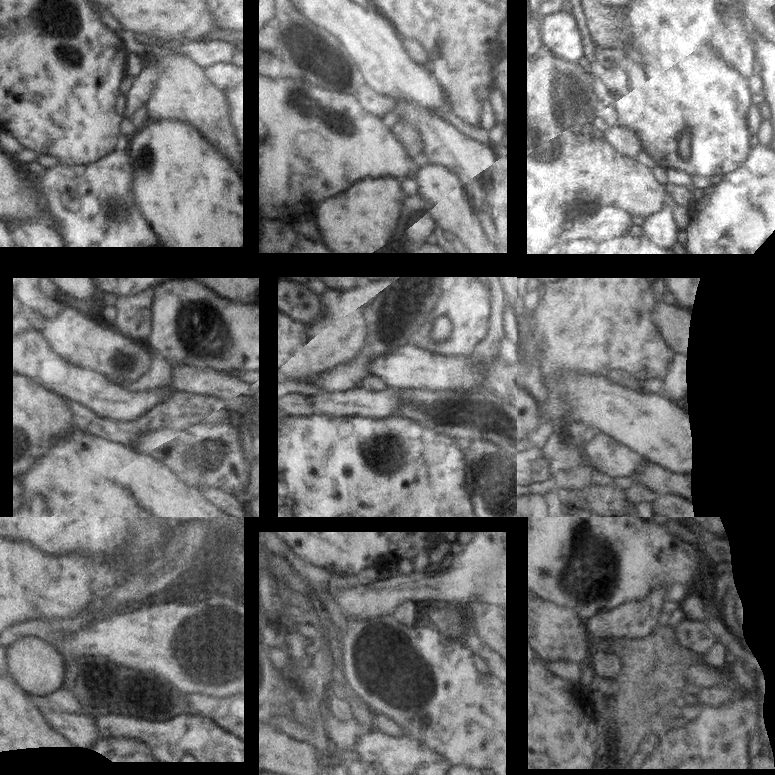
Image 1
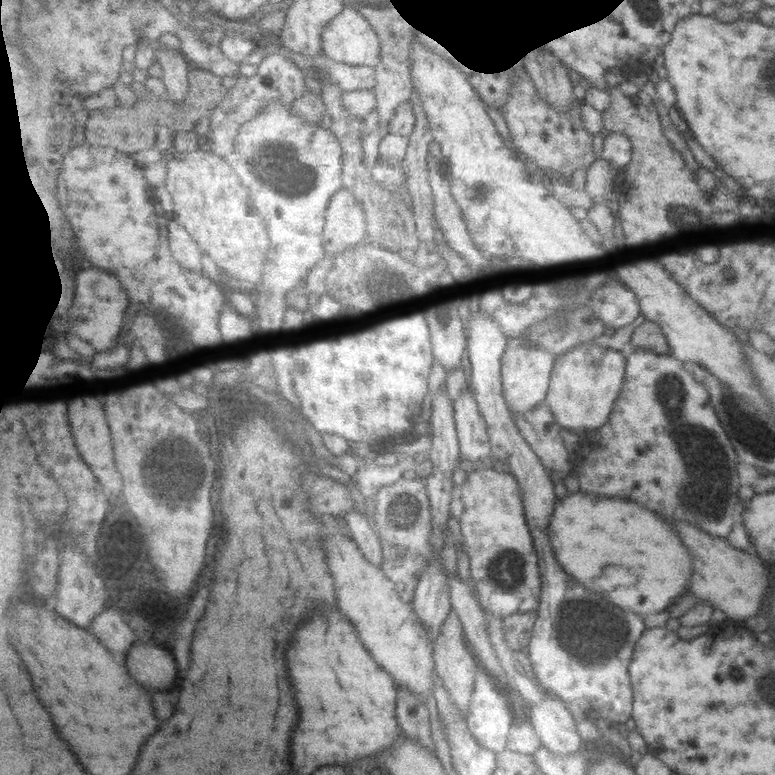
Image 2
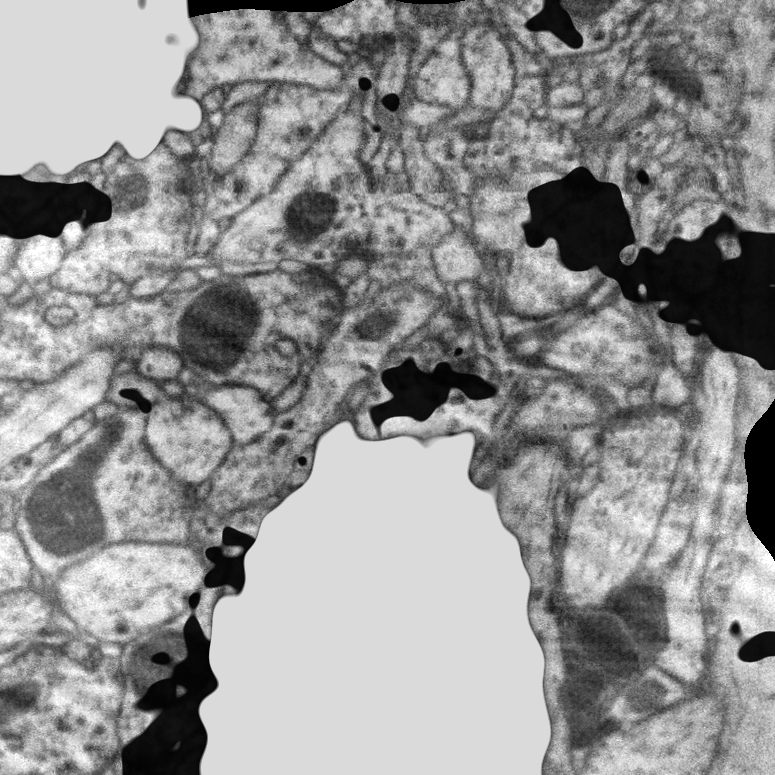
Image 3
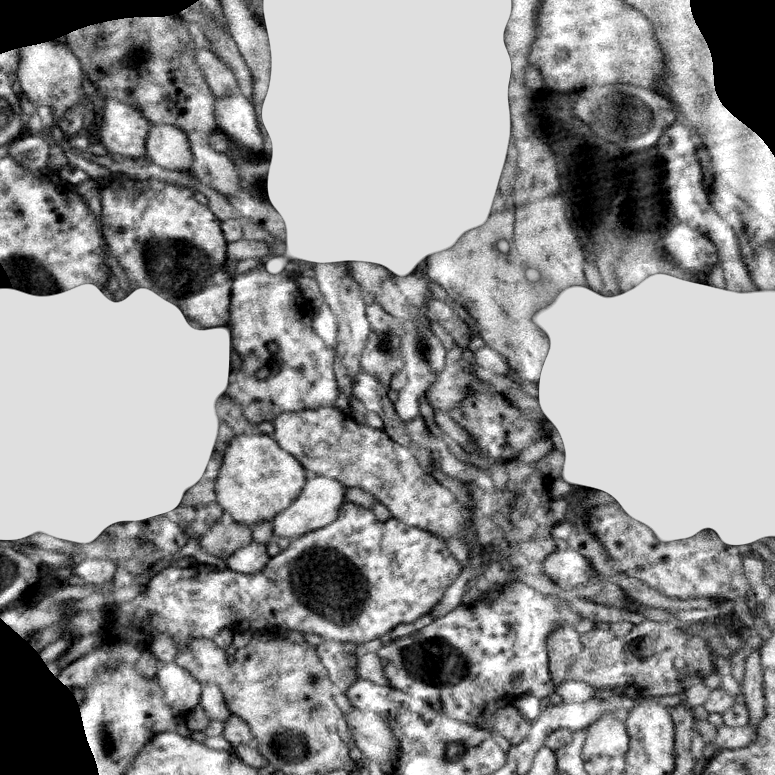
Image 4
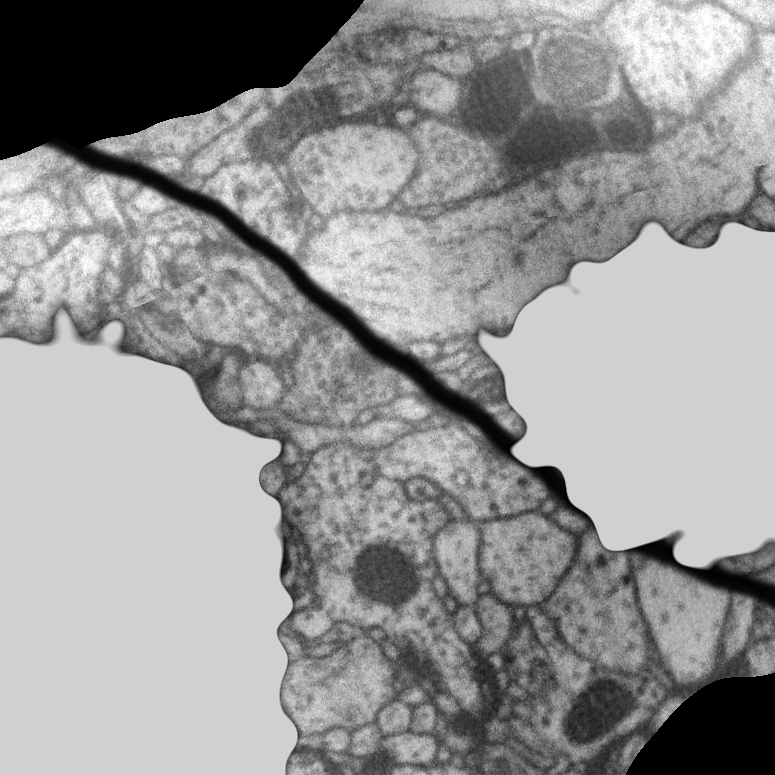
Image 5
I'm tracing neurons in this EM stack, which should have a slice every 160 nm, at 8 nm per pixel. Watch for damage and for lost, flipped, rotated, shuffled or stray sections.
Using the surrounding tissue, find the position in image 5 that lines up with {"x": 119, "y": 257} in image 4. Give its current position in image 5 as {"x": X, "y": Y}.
{"x": 746, "y": 564}

